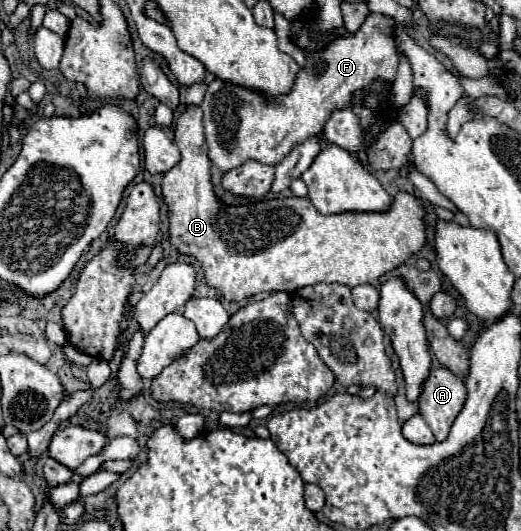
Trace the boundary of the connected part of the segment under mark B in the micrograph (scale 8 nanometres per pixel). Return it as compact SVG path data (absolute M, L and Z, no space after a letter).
M186 108L180 114L176 124L176 144L182 160L162 178L162 196L168 206L170 220L170 244L180 254L196 258L204 270L204 282L216 288L228 302L240 302L260 292L292 294L304 286L314 286L320 282L338 282L350 288L358 284L376 284L380 276L402 266L410 254L420 252L426 242L422 202L408 192L398 192L386 212L346 212L342 216L322 216L308 198L296 196L270 200L250 198L246 204L238 206L224 204L214 194L200 108Z

